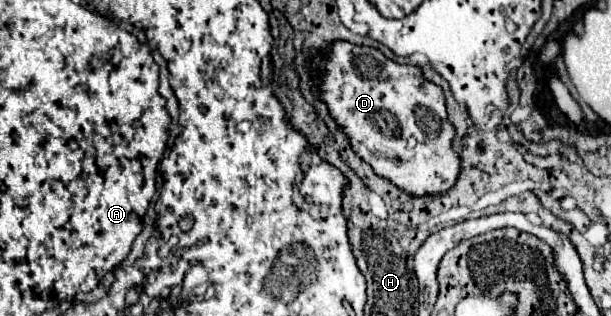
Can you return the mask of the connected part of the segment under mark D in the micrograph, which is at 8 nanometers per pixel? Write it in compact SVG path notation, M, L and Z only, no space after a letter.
M335 41L331 53L315 55L313 63L323 71L321 79L321 99L327 103L329 113L337 119L337 123L347 133L353 151L367 161L373 171L403 189L411 197L427 197L447 193L459 173L461 173L461 157L453 149L455 127L447 119L445 95L439 85L427 81L423 77L421 67L415 65L399 65L387 59L379 49L359 47L347 41Z

